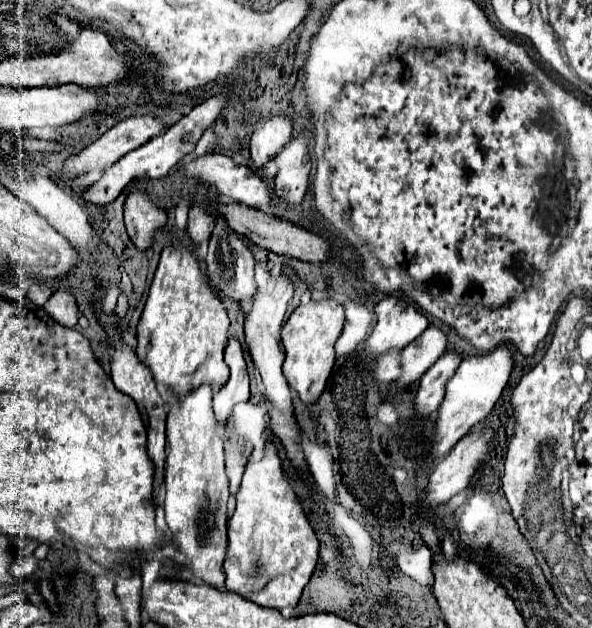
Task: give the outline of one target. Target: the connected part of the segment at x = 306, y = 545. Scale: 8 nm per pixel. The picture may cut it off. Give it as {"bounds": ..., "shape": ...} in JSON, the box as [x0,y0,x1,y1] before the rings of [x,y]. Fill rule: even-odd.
{"bounds":[224,442,318,610],"shape":[[[266,442],[264,456],[254,462],[250,460],[242,478],[242,488],[236,496],[236,510],[234,516],[228,522],[228,552],[224,560],[224,572],[226,572],[226,590],[236,592],[258,606],[282,610],[284,606],[296,606],[300,600],[300,594],[304,586],[308,584],[316,560],[318,560],[318,540],[316,534],[302,510],[302,504],[298,504],[296,494],[292,486],[288,484],[282,462],[276,452],[276,446],[272,442]]]}

